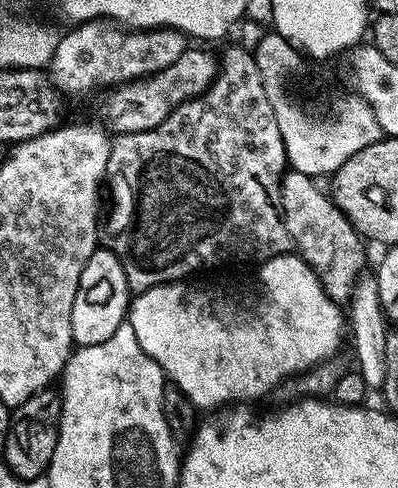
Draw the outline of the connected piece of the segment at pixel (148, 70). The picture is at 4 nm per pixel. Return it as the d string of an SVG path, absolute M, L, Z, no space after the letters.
M89 20L71 30L58 39L55 54L47 65L57 91L66 97L85 96L96 88L109 90L131 80L154 76L159 70L167 70L187 47L186 36L173 28L126 30L112 22Z

